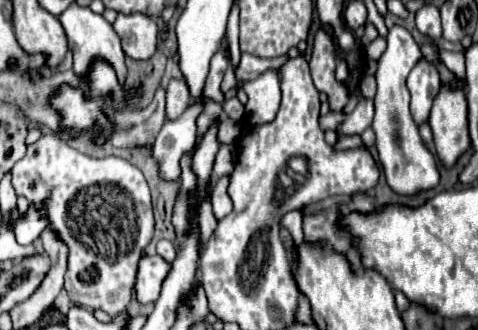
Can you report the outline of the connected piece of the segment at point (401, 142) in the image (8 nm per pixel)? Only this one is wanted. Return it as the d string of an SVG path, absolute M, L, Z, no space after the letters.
M392 25L388 29L388 49L378 59L378 71L376 71L378 93L374 97L376 115L374 115L372 129L376 133L376 149L390 189L394 193L408 195L408 197L414 197L422 191L430 191L440 183L436 157L428 151L428 147L420 139L418 125L414 123L408 107L410 93L406 93L406 77L420 59L422 59L422 53L418 43L412 39L412 35L404 27Z

